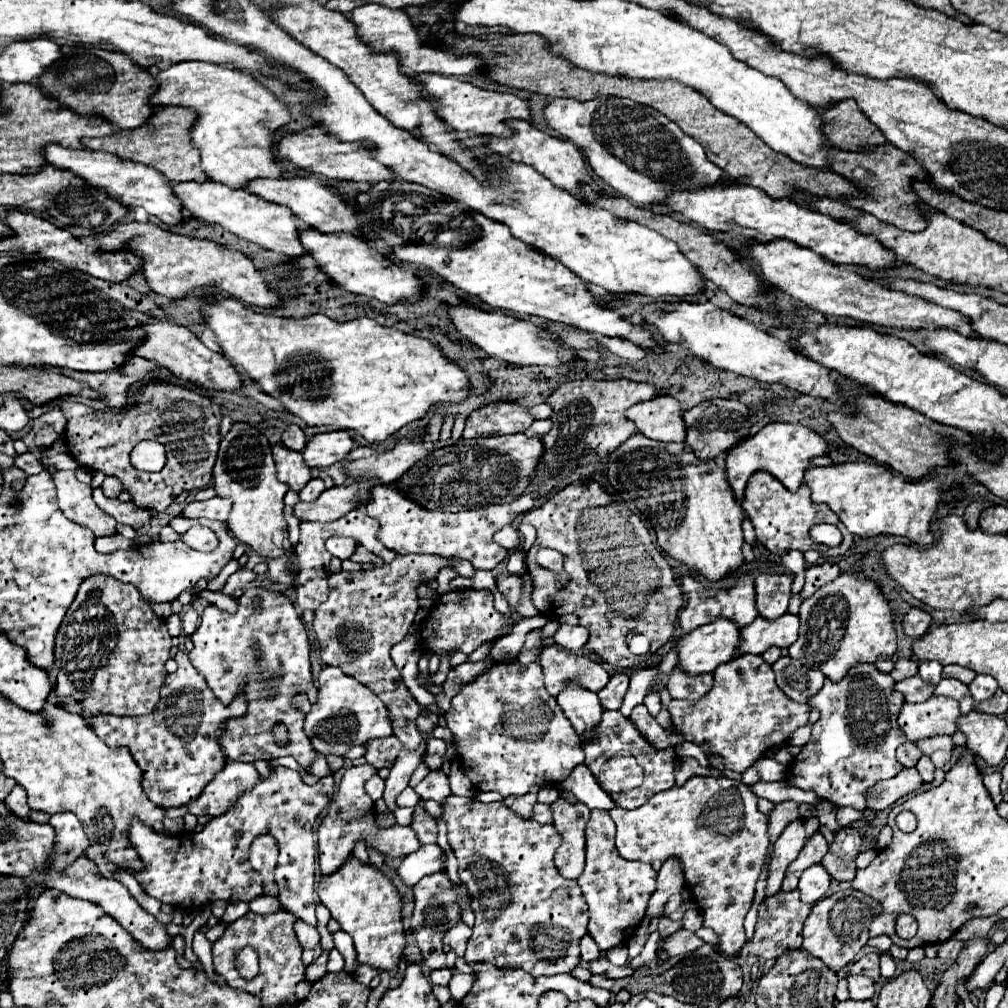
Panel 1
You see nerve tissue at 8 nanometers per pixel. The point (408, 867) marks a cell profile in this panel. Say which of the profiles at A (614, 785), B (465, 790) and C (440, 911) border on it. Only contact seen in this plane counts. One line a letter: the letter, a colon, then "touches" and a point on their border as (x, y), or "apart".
A: apart
B: apart
C: touches (426, 876)

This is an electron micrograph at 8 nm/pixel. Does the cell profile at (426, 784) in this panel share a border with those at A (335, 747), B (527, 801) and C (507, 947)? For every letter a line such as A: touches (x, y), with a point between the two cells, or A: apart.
A: apart
B: apart
C: touches (447, 799)

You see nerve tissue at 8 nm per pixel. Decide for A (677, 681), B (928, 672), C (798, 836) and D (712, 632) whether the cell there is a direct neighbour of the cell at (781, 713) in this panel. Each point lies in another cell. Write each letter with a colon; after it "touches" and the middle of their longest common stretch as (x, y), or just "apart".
A: touches (701, 697)
B: apart
C: apart
D: touches (722, 664)

